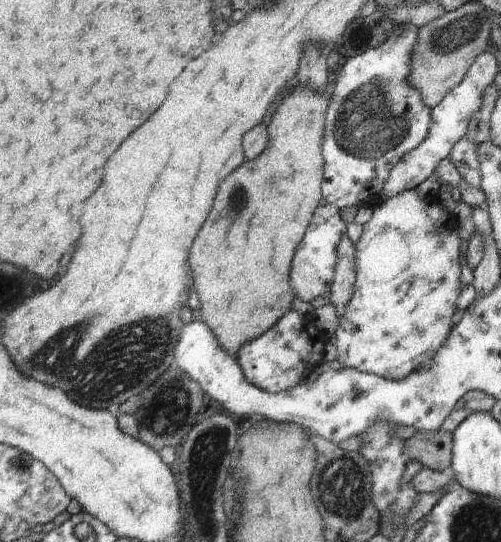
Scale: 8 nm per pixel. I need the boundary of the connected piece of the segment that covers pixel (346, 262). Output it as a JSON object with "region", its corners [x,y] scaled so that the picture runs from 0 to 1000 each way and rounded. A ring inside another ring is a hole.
{"region":[[[693,430],[681,435],[673,450],[673,491],[659,535],[659,555],[673,579],[681,583],[693,568],[693,557],[705,550],[705,526],[711,518],[709,506],[709,458]]]}

